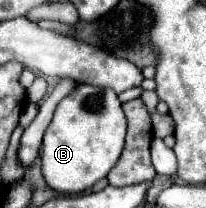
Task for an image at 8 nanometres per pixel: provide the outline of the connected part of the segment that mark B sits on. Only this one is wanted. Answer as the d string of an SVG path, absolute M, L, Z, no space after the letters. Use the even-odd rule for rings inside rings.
M89 84L75 86L75 90L69 92L57 104L53 120L43 136L41 168L43 168L43 176L47 184L59 192L83 192L91 188L97 180L105 178L109 170L117 164L123 150L123 142L125 142L125 130L127 130L127 118L123 114L117 94L111 88L95 88Z

